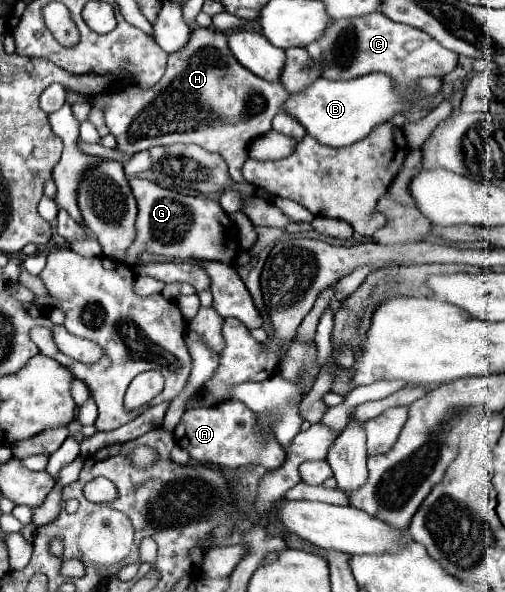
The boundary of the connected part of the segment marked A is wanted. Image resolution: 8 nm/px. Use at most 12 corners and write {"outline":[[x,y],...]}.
{"outline":[[241,401],[187,409],[177,445],[203,465],[261,463],[285,451]]}

